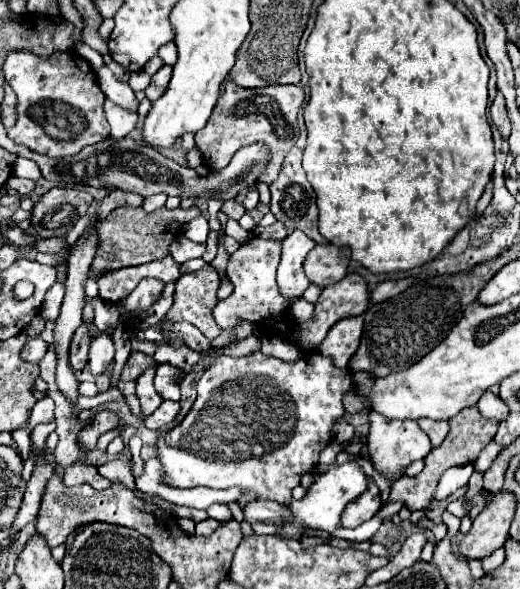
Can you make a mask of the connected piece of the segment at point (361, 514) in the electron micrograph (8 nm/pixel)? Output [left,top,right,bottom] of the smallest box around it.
[342,476,382,528]

